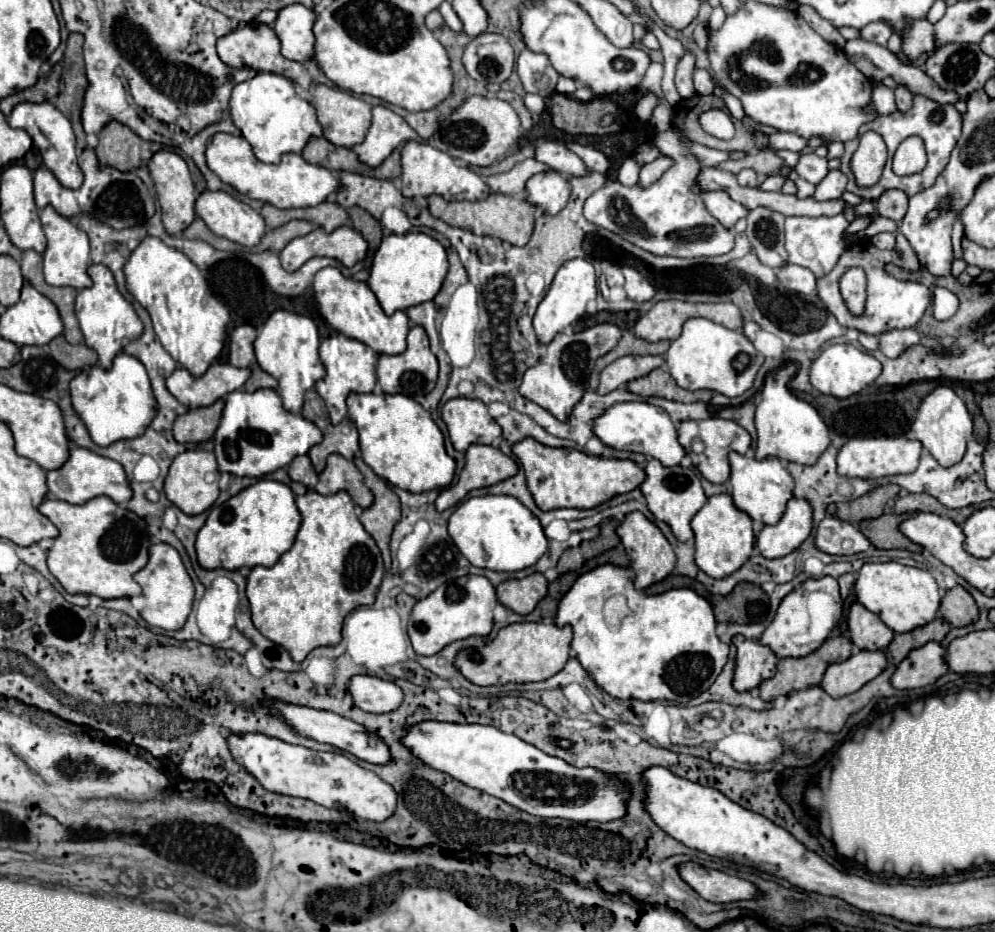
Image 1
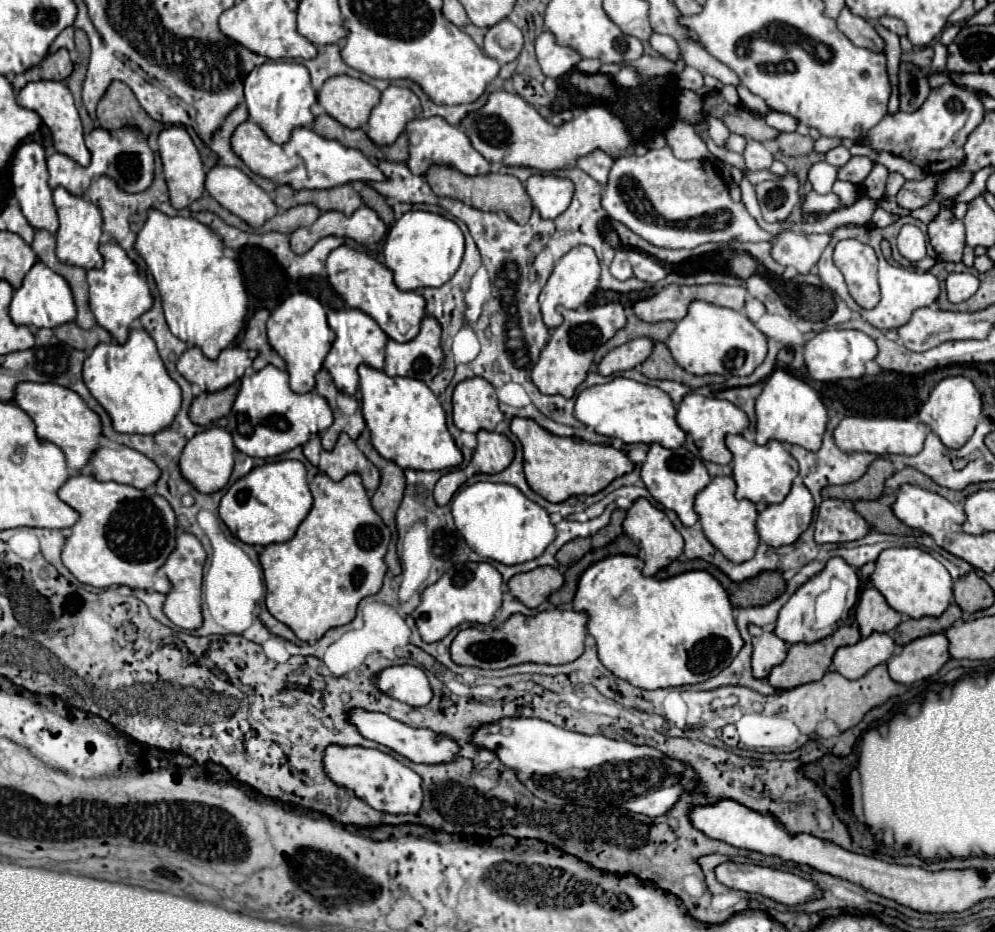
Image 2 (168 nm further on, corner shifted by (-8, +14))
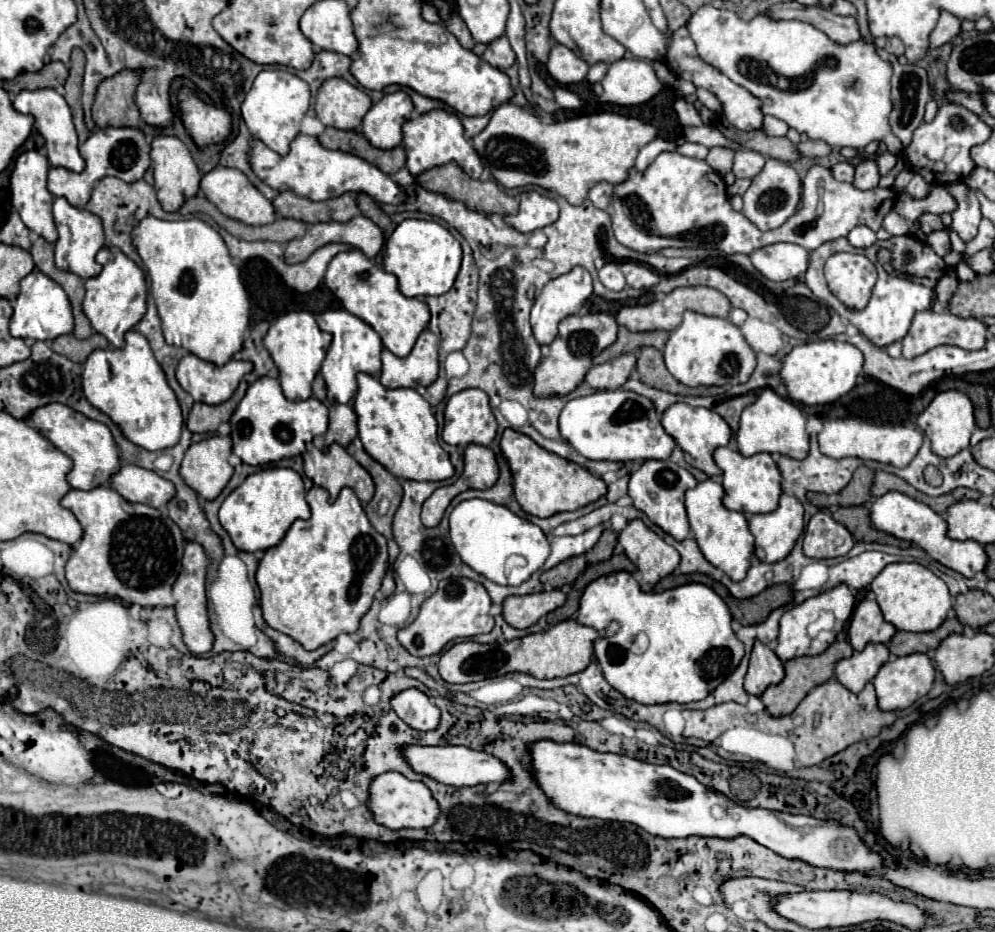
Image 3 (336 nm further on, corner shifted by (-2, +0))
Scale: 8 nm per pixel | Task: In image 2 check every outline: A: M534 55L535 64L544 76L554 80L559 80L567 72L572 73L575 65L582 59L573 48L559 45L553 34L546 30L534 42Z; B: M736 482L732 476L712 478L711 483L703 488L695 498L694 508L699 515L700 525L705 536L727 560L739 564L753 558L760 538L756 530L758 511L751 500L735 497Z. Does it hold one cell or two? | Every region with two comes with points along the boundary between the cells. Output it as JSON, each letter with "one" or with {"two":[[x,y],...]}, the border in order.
{"A":"one","B":"one"}

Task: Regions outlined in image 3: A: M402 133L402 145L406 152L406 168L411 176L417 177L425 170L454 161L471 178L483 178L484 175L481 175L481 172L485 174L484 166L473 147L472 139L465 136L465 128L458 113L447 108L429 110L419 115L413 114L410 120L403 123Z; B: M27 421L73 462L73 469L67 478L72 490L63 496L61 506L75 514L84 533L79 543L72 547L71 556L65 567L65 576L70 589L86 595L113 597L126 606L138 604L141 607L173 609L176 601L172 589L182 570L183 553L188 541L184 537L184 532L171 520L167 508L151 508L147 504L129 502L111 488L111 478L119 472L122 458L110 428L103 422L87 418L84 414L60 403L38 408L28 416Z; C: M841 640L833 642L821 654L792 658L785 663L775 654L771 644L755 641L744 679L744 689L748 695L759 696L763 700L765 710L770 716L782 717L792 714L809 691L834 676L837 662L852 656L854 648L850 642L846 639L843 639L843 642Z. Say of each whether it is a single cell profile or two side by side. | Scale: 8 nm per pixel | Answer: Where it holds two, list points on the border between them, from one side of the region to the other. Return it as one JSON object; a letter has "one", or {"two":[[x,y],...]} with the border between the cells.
{"A":"one","B":{"two":[[109,485],[98,485],[90,489],[72,489]]},"C":{"two":[[784,663],[782,680],[771,685],[759,696]]}}

